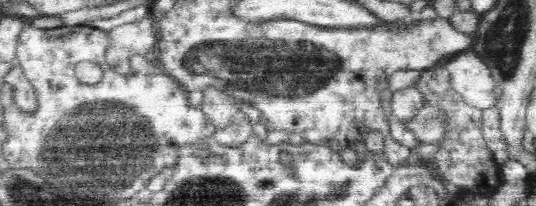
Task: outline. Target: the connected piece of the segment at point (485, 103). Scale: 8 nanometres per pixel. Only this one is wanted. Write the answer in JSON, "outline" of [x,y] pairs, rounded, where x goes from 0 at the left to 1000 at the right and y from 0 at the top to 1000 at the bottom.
{"outline":[[[862,257],[826,306],[840,369],[843,432],[873,510],[905,534],[925,515],[929,422],[907,306],[888,257]]]}

